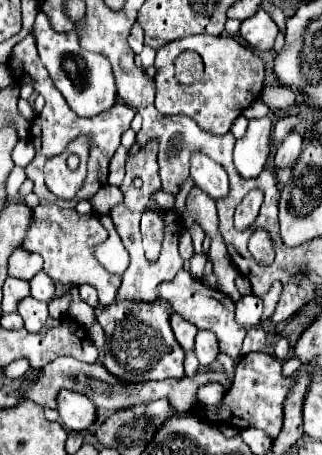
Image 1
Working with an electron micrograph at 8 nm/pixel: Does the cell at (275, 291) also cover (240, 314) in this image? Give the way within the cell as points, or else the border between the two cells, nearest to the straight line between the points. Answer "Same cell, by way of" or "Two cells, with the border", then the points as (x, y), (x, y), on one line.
Two cells, with the border (260, 296), (261, 301), (263, 302), (263, 312), (260, 320), (261, 326)

